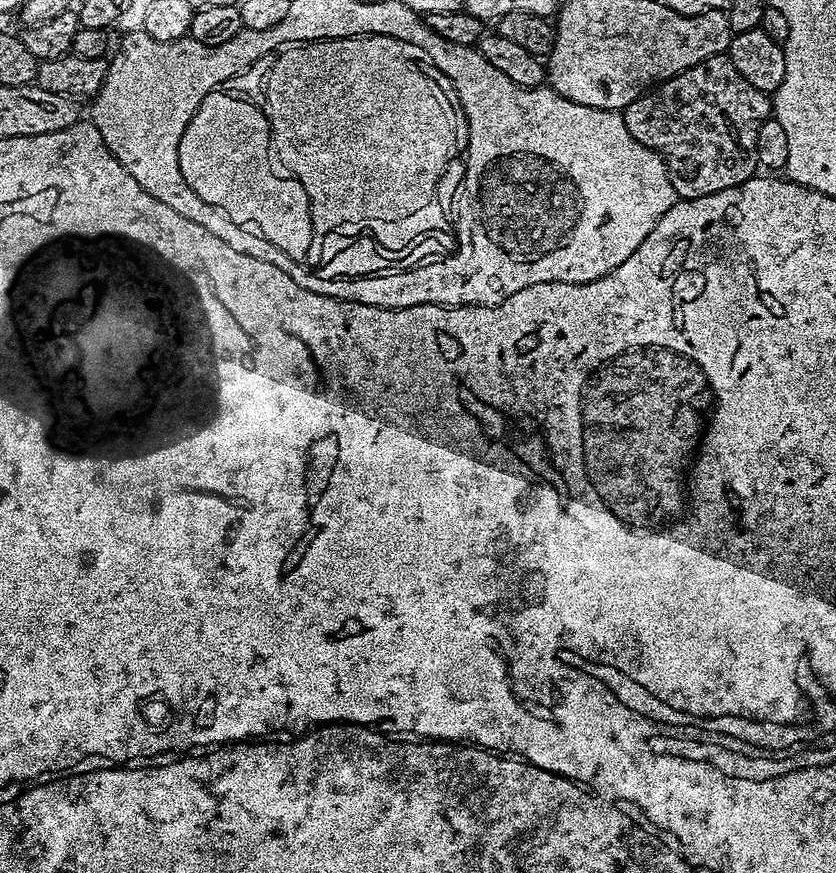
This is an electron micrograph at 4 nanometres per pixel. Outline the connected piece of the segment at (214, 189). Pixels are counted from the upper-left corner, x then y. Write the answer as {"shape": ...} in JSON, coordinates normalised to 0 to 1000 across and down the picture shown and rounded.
{"shape":[[[260,103],[242,112],[232,135],[227,135],[213,167],[213,190],[218,190],[218,204],[237,227],[264,238],[281,257],[305,259],[333,286],[364,300],[373,286],[368,223],[353,206],[334,206],[325,198],[323,168],[317,125],[272,103]]]}

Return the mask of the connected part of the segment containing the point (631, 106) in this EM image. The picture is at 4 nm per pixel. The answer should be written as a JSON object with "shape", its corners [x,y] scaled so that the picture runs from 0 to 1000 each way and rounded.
{"shape":[[[862,62],[844,66],[835,71],[835,76],[825,76],[819,82],[783,97],[745,124],[744,132],[749,149],[754,149],[754,153],[768,163],[768,167],[782,172],[792,180],[810,226],[829,229],[844,222],[859,222],[859,218],[873,218],[906,200],[907,149],[925,128],[926,119],[920,107],[897,99],[897,94],[883,85],[883,76],[878,76],[876,68]]]}

